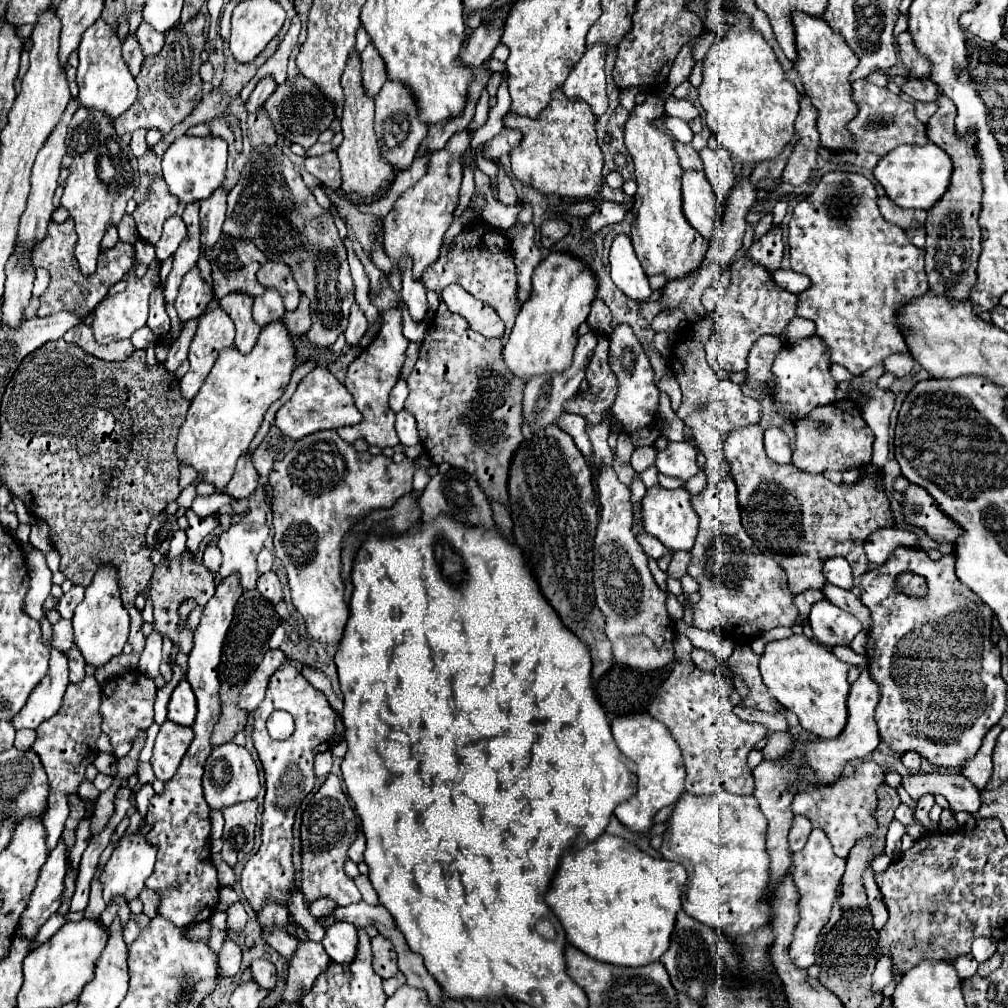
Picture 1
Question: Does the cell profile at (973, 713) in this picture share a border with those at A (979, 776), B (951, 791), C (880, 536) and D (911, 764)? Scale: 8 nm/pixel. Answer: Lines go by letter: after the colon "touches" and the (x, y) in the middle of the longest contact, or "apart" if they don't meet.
A: touches (978, 750)
B: touches (948, 770)
C: touches (896, 549)
D: touches (915, 752)

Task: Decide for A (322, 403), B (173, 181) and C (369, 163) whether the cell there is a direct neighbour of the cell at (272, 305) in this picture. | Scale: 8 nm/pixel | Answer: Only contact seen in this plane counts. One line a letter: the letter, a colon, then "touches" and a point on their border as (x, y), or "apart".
A: apart
B: apart
C: apart

